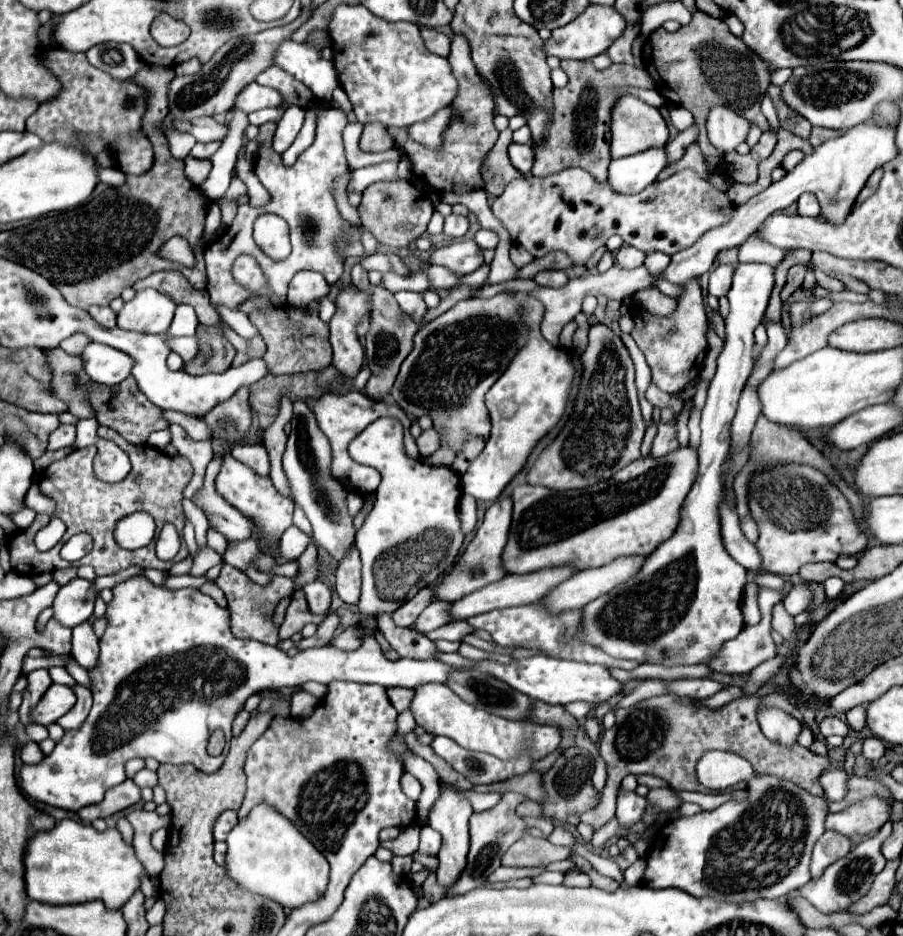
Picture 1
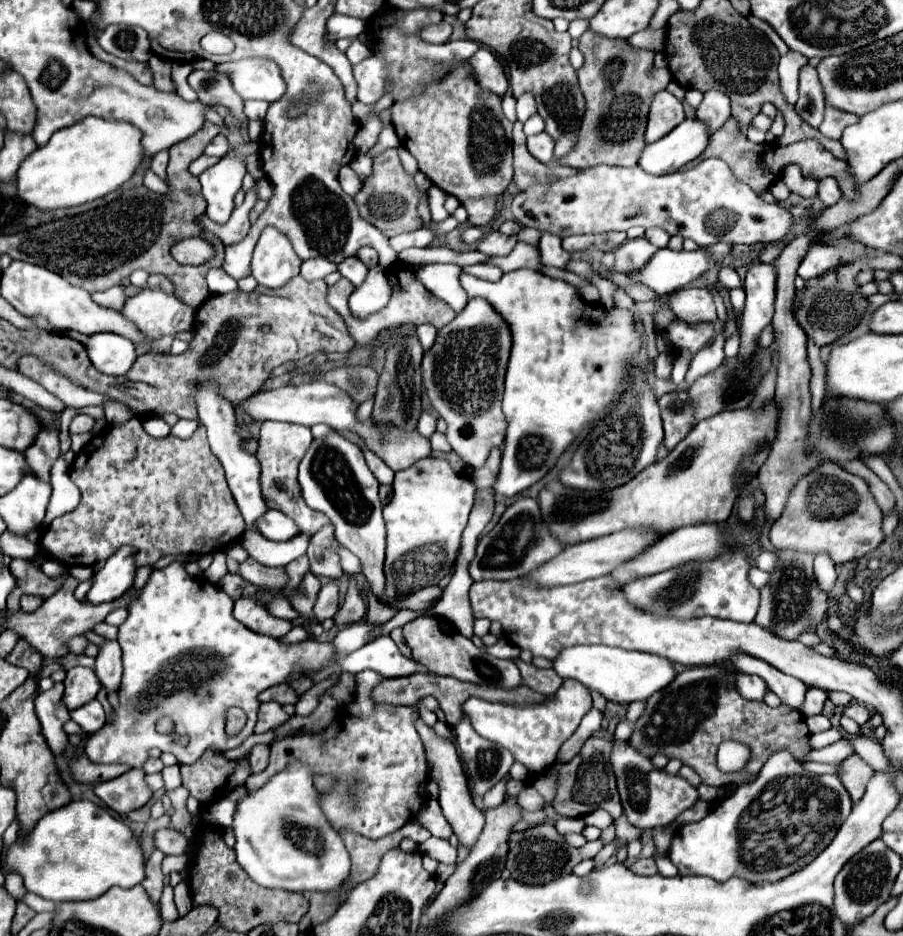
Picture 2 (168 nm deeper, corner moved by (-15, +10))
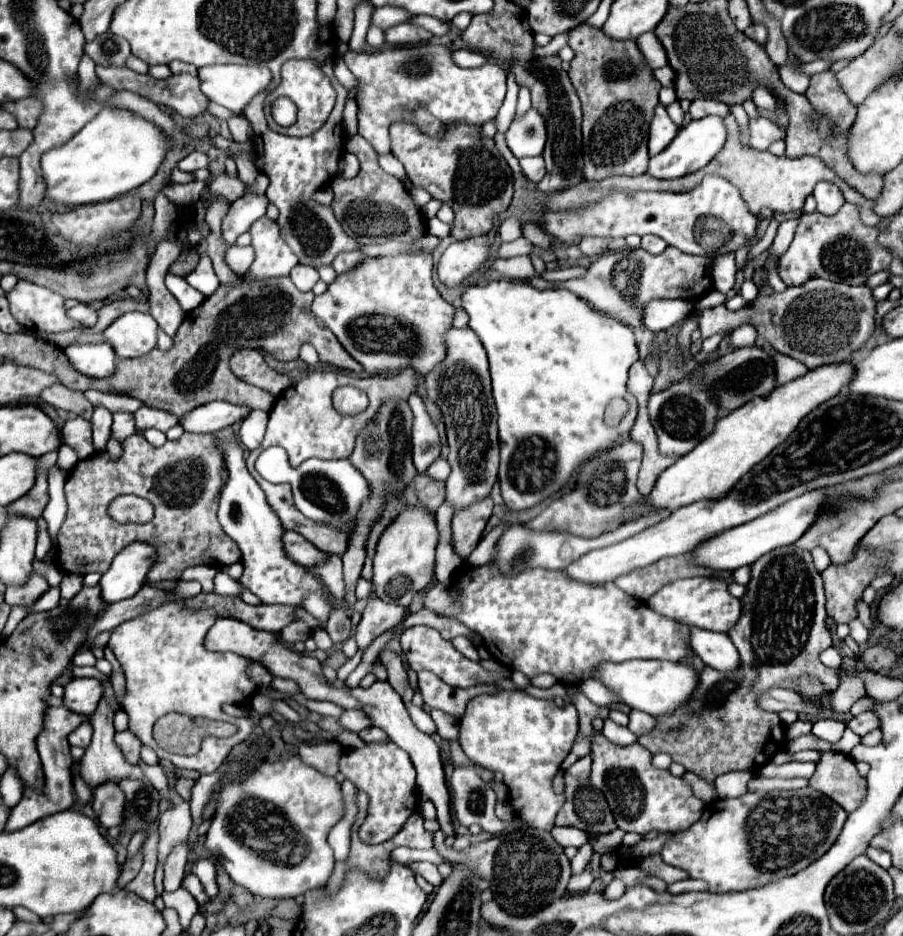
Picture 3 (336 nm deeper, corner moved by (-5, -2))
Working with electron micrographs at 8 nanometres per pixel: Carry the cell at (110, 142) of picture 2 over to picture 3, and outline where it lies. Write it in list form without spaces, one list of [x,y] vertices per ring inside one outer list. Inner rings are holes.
[[[104,109],[90,123],[86,123],[86,127],[82,127],[70,141],[66,141],[64,145],[54,147],[42,155],[40,169],[42,169],[44,183],[46,183],[44,199],[54,205],[64,205],[64,207],[116,199],[116,197],[140,187],[142,183],[146,183],[158,171],[170,145],[172,145],[170,137],[166,133],[162,133],[154,123],[142,119],[140,115],[136,115],[128,109],[124,109],[124,111]]]

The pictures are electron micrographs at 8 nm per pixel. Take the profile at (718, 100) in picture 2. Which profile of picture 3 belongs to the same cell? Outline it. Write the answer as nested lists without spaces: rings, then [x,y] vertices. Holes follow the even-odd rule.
[[[696,99],[690,105],[690,115],[692,119],[702,119],[708,115],[718,115],[718,117],[726,117],[730,113],[728,105],[720,103],[720,101],[710,101],[710,99]]]

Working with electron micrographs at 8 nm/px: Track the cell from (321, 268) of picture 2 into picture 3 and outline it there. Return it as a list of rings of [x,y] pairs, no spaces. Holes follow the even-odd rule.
[[[296,265],[294,271],[290,273],[290,279],[294,281],[294,285],[296,285],[300,291],[312,291],[312,287],[316,285],[316,281],[318,281],[320,277],[318,277],[318,271],[316,271],[316,269],[306,267],[306,265]]]

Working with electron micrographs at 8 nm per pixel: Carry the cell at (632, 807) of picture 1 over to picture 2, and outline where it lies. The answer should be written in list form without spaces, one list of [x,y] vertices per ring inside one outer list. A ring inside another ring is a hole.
[[[614,741],[610,763],[616,775],[618,793],[622,799],[628,821],[638,829],[654,829],[672,823],[684,809],[698,801],[698,791],[686,779],[668,775],[664,769],[656,769],[652,759],[630,745],[630,741]]]

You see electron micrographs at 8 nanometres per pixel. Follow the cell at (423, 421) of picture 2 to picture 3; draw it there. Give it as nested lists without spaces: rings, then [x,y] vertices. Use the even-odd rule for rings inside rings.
[[[417,393],[411,394],[408,399],[414,414],[414,429],[412,429],[412,459],[418,473],[424,473],[428,465],[440,457],[440,437],[436,427],[430,421],[430,415],[426,413],[423,400]]]

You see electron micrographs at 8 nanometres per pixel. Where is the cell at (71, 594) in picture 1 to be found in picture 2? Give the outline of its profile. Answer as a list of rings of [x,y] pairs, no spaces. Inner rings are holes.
[[[130,545],[120,547],[106,563],[94,573],[94,585],[88,591],[90,603],[104,603],[122,597],[134,583],[136,577],[136,563],[134,563],[136,549]]]

